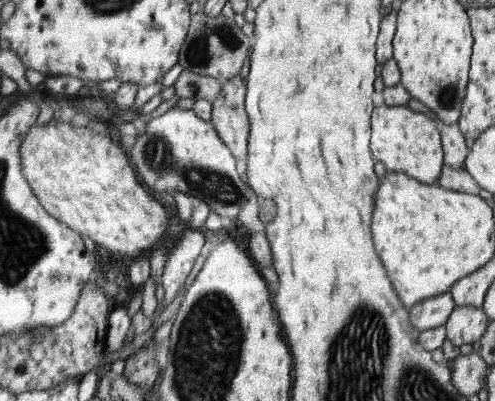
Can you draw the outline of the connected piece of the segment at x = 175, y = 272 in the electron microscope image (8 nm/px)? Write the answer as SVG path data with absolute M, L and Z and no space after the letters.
M189 228L182 239L178 241L176 249L169 253L164 266L161 283L165 291L166 303L171 303L186 283L186 277L196 258L205 252L213 237L203 229Z

